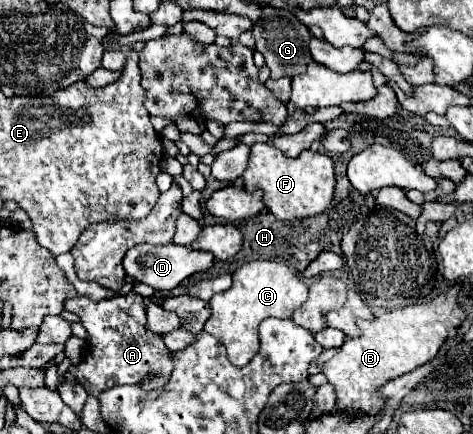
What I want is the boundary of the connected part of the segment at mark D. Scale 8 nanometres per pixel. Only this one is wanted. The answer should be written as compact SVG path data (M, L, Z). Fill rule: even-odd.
M142 243L142 245L128 249L128 253L124 257L124 271L132 279L150 285L156 291L170 291L176 285L180 285L186 277L212 267L212 261L214 261L214 257L210 253L194 251L192 247L182 247L182 245L176 245L176 243L168 243L168 245Z

